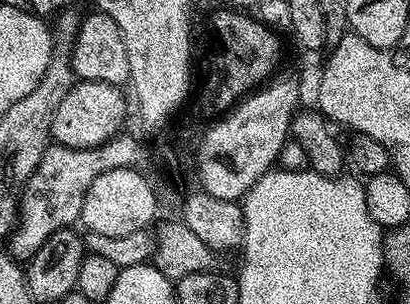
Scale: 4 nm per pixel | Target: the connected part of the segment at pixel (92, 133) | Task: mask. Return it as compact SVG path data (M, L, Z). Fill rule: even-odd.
M76 81L65 96L65 100L57 104L57 112L53 112L52 139L58 145L68 146L74 150L105 144L105 140L109 140L124 129L127 102L123 99L123 92L120 87L110 86L104 82Z

